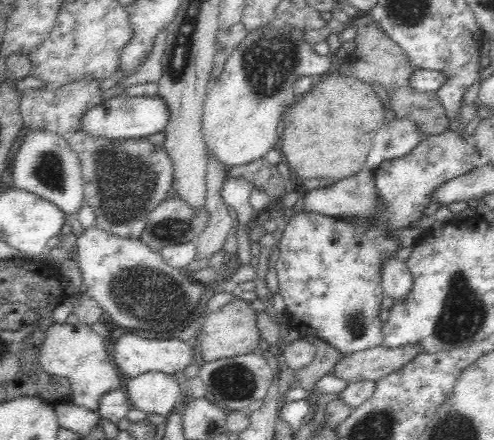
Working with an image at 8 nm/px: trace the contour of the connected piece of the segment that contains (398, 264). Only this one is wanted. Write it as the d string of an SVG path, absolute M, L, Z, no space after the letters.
M396 255L388 256L381 264L381 286L383 294L390 298L404 298L413 286L413 277L404 261Z

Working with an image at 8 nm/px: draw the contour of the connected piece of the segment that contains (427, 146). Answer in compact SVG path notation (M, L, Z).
M445 131L439 135L430 135L420 141L408 154L385 160L373 171L375 187L380 199L386 205L384 223L390 230L409 228L423 216L423 210L431 204L434 188L457 176L470 172L478 164L478 151L472 141L464 141L458 133Z

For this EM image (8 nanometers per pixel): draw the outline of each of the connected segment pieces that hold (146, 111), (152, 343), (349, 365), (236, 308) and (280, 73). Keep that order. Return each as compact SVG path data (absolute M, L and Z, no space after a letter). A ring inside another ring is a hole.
M120 94L114 98L105 99L100 104L86 110L80 118L80 128L84 133L94 137L118 140L123 138L137 139L161 132L168 120L168 109L162 97L124 97Z
M124 334L118 340L110 340L109 348L112 349L112 362L118 367L124 379L134 378L144 372L151 370L173 375L175 372L183 371L192 362L191 342L180 342L180 340L148 340L140 334Z
M376 346L362 352L344 355L332 368L332 373L345 380L346 384L360 381L377 381L406 362L421 354L419 346L383 348Z
M238 298L206 316L199 332L198 353L202 363L256 352L261 336L256 324L256 311Z
M283 21L272 22L269 24L269 27L262 27L261 29L252 31L247 35L239 36L239 43L225 60L225 65L223 66L221 74L218 76L215 82L209 82L209 85L207 86L206 100L203 106L201 131L208 157L216 157L216 159L218 159L218 163L222 163L222 165L226 165L226 167L231 168L232 166L242 166L242 164L248 164L254 160L262 159L269 150L272 150L272 148L276 147L276 142L278 142L279 139L279 126L277 126L277 124L280 122L283 112L292 106L299 97L293 89L296 79L300 78L300 76L313 77L318 76L318 74L324 74L324 72L326 72L332 64L337 62L337 59L334 57L333 53L326 55L318 55L318 53L314 53L314 51L312 51L312 47L310 47L311 44L306 43L306 41L302 39L302 36L304 36L302 28L287 26Z

